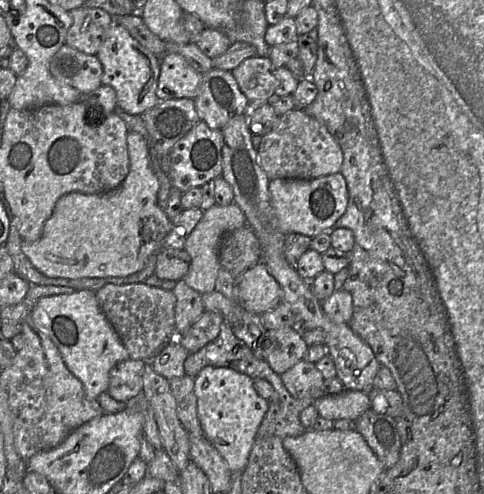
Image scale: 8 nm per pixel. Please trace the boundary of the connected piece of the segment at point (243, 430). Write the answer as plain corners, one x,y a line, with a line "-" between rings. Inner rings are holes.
204,367
195,377
194,393
205,438
217,449
232,473
244,472
269,403
256,392
251,377
225,367

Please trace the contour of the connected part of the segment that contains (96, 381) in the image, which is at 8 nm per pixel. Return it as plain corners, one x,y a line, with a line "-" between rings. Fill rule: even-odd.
76,290
73,293
43,297
31,309
35,326
50,337
67,368
81,381
86,395
91,399
108,392
111,369
130,358
119,335
101,310
95,292

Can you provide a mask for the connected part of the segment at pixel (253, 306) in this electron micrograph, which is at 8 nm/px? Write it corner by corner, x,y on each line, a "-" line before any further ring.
262,261
241,277
237,302
250,313
261,315
282,303
282,289

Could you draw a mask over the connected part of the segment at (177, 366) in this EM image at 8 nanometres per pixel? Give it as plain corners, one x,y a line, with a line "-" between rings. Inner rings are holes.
178,335
152,359
152,369
167,380
185,375
184,362
190,353
178,342

